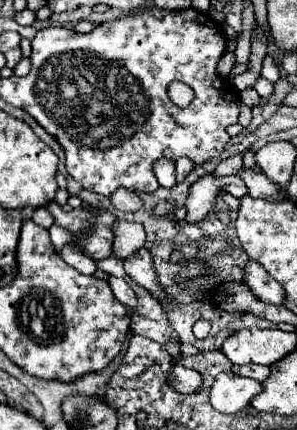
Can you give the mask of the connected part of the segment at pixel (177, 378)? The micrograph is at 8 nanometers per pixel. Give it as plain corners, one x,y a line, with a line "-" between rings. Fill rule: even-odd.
175,364
169,372
167,382
173,390
179,390
181,394
193,394
201,388
201,374
195,370
189,370
181,364

